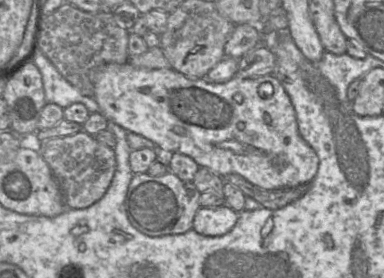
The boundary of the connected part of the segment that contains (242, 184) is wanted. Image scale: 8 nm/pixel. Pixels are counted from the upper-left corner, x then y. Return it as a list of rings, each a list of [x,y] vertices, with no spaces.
[[[228,174],[221,176],[225,183],[232,184],[242,191],[248,198],[258,201],[268,209],[280,209],[299,199],[307,189],[307,186],[299,186],[290,189],[263,190],[245,180],[240,175]]]

